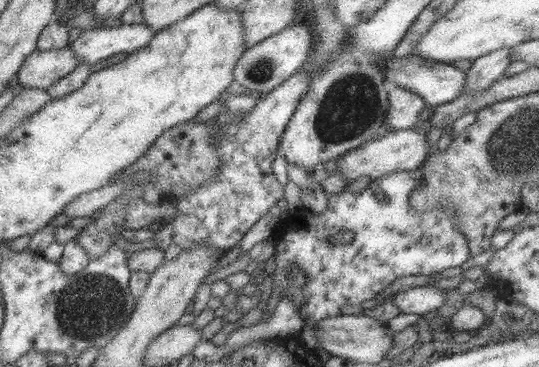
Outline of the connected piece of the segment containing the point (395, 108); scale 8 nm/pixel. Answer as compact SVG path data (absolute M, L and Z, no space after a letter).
M385 82L388 99L388 111L384 115L384 124L389 127L389 131L399 129L413 129L419 124L418 115L426 104L418 98L414 92L408 92L393 86L390 82Z

